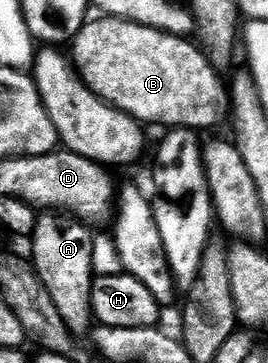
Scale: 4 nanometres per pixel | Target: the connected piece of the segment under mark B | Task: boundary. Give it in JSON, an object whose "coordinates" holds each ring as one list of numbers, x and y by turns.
{"coordinates":[[102,16,102,21,90,20,75,38,77,44,76,64,86,84,98,97,110,105,122,109,142,123,154,121,164,127,183,129,213,129,230,120,231,93,221,82,222,74,210,60,210,55,200,44,192,45,184,36,177,36,151,26,139,25,121,17]]}

